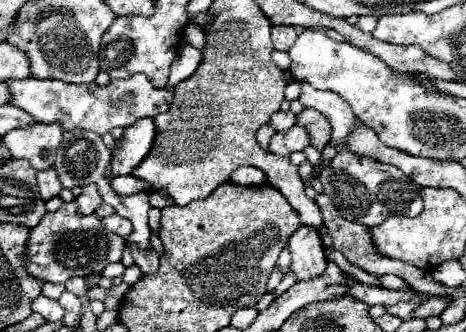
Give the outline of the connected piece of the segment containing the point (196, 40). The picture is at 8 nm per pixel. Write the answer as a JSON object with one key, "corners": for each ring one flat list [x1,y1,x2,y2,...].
{"corners":[[187,24,187,26,183,28,183,36,185,36,185,40,187,40,191,46,195,46,195,48,199,48,199,50,205,46,205,36,203,36,201,28,193,28,193,24]]}

